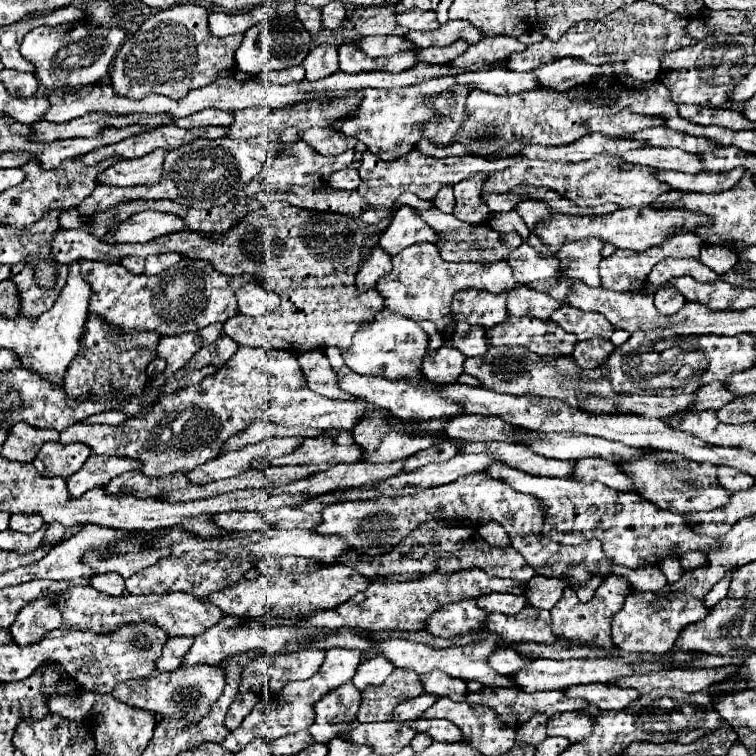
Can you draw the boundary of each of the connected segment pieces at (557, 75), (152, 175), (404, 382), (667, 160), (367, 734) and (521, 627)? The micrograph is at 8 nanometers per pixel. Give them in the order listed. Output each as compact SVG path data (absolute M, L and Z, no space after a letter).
M564 57L564 59L556 59L536 69L534 77L540 83L540 87L552 87L554 91L566 91L568 87L590 83L594 73L596 73L594 65L588 65L582 59Z
M156 149L140 159L118 161L98 175L98 185L110 187L132 187L132 185L152 185L162 177L162 161L168 151Z
M328 347L324 349L332 369L338 375L340 381L340 389L344 389L350 395L362 397L372 405L378 405L386 411L390 411L392 415L400 417L400 419L410 419L410 421L430 421L430 419L442 419L442 417L456 417L456 415L464 415L466 411L460 411L460 403L452 403L452 399L440 399L440 395L436 395L436 387L428 387L428 383L424 383L424 387L416 387L416 383L408 383L408 379L380 379L380 375L360 375L352 371L340 351L336 351L336 347Z
M644 147L644 149L622 153L620 159L624 159L624 163L630 163L630 165L642 165L652 169L670 169L670 171L684 171L684 173L702 171L702 161L696 155L680 149Z
M360 723L344 739L356 745L368 745L378 755L394 755L410 745L416 731L404 723Z
M524 607L520 613L516 613L516 617L504 613L490 613L486 627L502 635L508 643L534 641L552 645L556 641L556 635L550 627L550 615L544 615L544 611L536 607Z

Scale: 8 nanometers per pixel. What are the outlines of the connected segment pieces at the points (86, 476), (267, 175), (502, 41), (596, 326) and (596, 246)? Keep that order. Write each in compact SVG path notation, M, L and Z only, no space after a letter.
M96 455L84 463L84 467L66 479L68 485L68 495L74 499L84 495L84 491L94 489L94 487L104 487L110 479L126 473L126 471L136 471L140 463L134 459L120 459L120 457L104 457Z
M298 141L290 147L284 147L284 151L276 157L276 161L272 165L266 165L260 175L256 179L252 179L246 187L244 187L244 193L246 195L254 195L254 193L260 193L260 191L270 191L270 189L284 189L284 187L294 187L294 185L300 185L300 187L306 187L306 185L312 185L312 187L326 187L328 185L328 177L334 173L334 171L340 171L344 167L348 167L354 159L354 151L346 151L342 155L336 155L336 157L324 157L320 153L316 153L312 147L308 147L308 143L304 141Z
M496 35L496 37L486 37L480 43L468 47L456 61L450 63L450 67L456 69L492 69L492 67L502 67L506 69L508 57L512 53L524 51L526 45L522 45L518 39L514 37L506 37L506 35Z
M568 305L556 309L550 315L550 321L558 323L568 333L574 333L578 337L578 341L586 341L586 339L594 339L594 337L610 339L612 331L614 331L614 327L608 323L608 319L604 319L604 315L586 313L576 307L568 307Z
M596 237L562 245L562 249L554 253L560 259L560 273L586 283L588 287L600 287L598 263L602 261L602 247L604 243Z

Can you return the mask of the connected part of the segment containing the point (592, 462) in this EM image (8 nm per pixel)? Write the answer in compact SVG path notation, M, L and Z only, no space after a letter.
M580 459L576 461L576 467L572 471L572 479L582 483L594 483L600 481L612 489L620 491L632 491L632 481L628 475L624 475L616 463L604 461L604 459Z

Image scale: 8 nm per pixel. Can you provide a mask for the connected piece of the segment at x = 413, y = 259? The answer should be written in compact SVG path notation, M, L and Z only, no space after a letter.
M418 243L410 245L392 257L392 273L382 277L376 285L378 293L384 297L386 309L398 311L410 307L414 301L428 301L440 299L442 303L450 303L456 291L464 289L478 289L488 293L502 293L512 291L512 287L520 285L506 261L492 263L492 267L484 267L482 263L448 263L440 257L438 247L434 243Z

